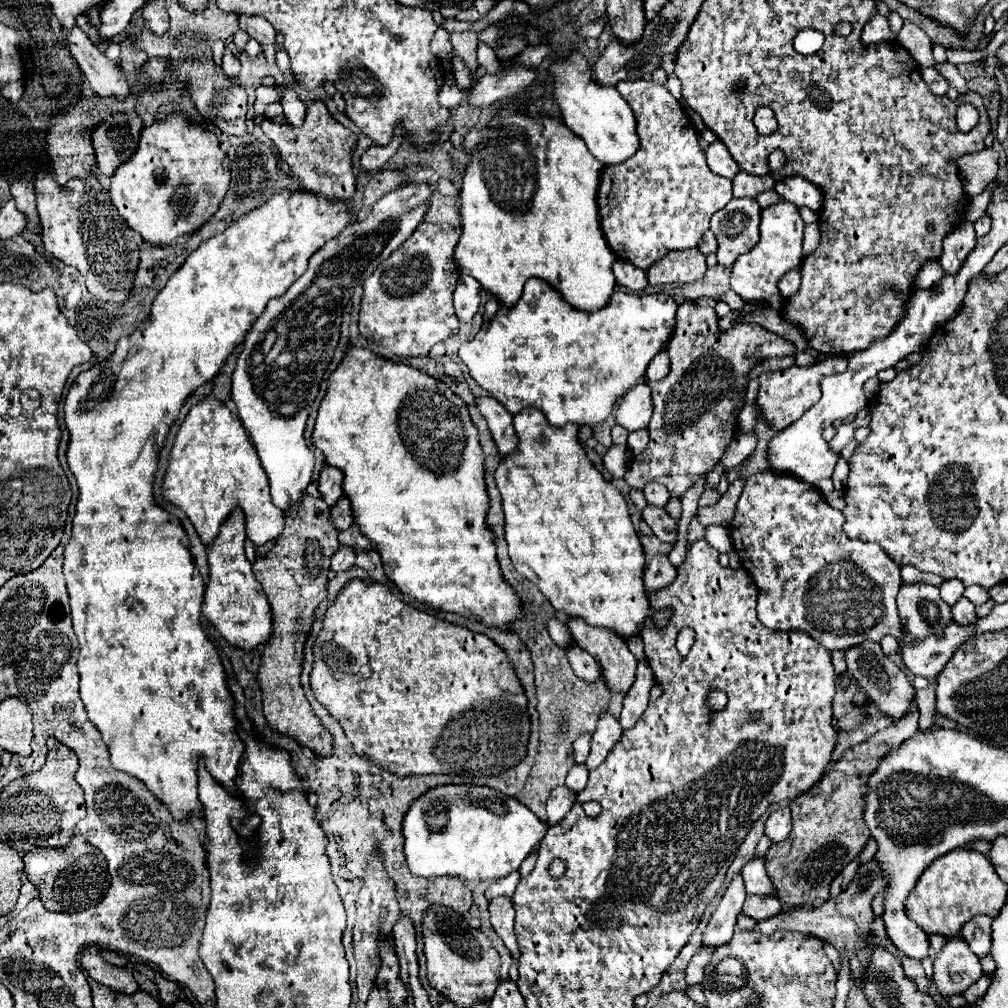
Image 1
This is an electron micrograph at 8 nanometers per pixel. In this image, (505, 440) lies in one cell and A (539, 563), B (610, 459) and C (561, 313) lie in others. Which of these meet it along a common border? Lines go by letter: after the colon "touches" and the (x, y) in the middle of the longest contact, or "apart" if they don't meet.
A: touches (515, 436)
B: apart
C: touches (502, 404)

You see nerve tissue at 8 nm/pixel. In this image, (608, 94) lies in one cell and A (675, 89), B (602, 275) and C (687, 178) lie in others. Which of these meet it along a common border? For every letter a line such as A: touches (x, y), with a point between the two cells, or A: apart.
A: apart
B: touches (583, 140)
C: touches (635, 128)

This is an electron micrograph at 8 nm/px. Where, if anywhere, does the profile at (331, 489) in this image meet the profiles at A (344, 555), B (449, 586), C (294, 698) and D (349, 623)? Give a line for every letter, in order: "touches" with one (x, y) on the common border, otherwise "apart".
A: apart
B: touches (341, 472)
C: touches (325, 502)
D: apart

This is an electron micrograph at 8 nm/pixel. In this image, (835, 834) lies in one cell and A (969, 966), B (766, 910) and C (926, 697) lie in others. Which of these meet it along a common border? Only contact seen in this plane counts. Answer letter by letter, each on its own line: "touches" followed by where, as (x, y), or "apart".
A: apart
B: touches (779, 900)
C: touches (918, 719)

